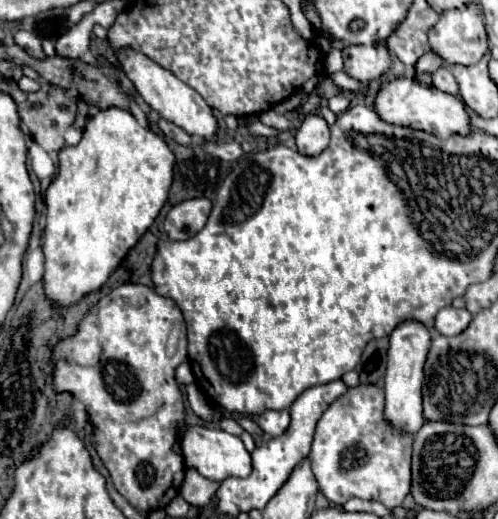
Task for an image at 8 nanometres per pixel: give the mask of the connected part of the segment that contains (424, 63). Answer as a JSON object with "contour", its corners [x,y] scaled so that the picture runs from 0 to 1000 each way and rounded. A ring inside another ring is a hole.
{"contour":[[[857,100],[857,104],[849,104],[849,112],[837,116],[833,139],[857,139],[857,143],[865,143],[865,139],[873,139],[886,123],[890,123],[890,119],[882,119],[882,112],[873,112],[873,104]]]}

